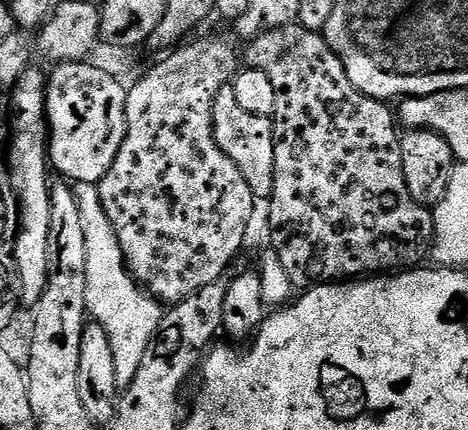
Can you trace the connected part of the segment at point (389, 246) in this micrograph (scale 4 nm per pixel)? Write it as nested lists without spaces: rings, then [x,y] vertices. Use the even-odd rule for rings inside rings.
[[[294,21],[286,27],[276,27],[248,40],[246,51],[243,51],[243,63],[246,68],[267,73],[271,77],[271,85],[275,85],[275,109],[272,113],[273,140],[275,141],[275,189],[272,199],[268,200],[269,227],[273,230],[271,249],[279,257],[287,277],[291,277],[294,288],[308,289],[319,287],[323,283],[353,281],[358,277],[369,277],[374,273],[400,273],[406,269],[416,269],[430,258],[435,232],[433,229],[433,212],[428,207],[419,205],[415,197],[411,197],[407,189],[407,177],[403,177],[403,153],[401,152],[401,135],[399,123],[388,102],[372,99],[364,95],[355,85],[351,85],[351,77],[347,77],[347,69],[343,69],[343,61],[329,48],[324,34],[302,27]]]

